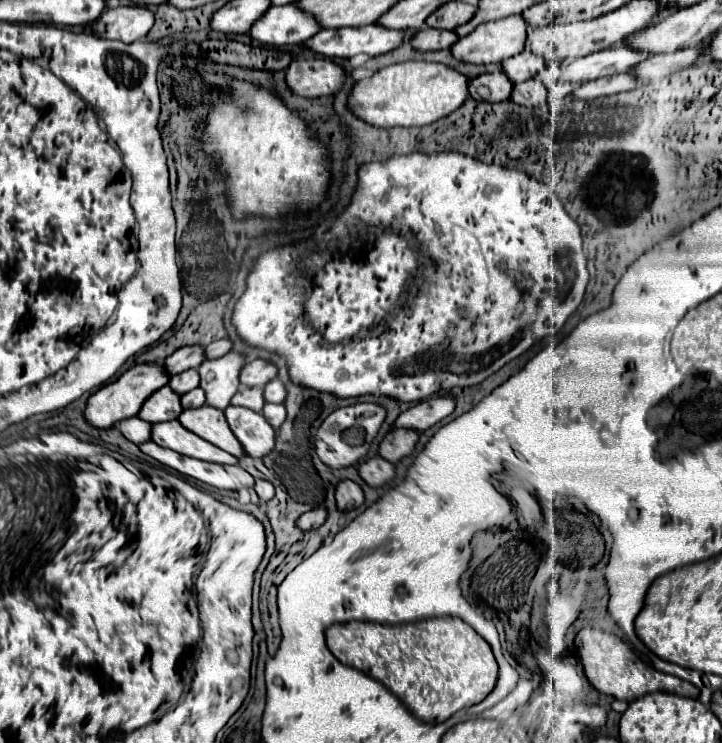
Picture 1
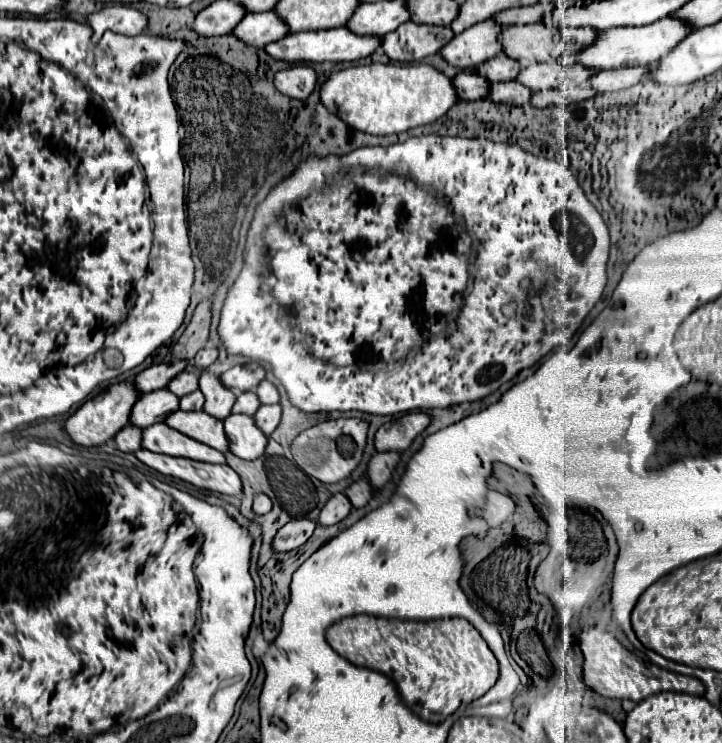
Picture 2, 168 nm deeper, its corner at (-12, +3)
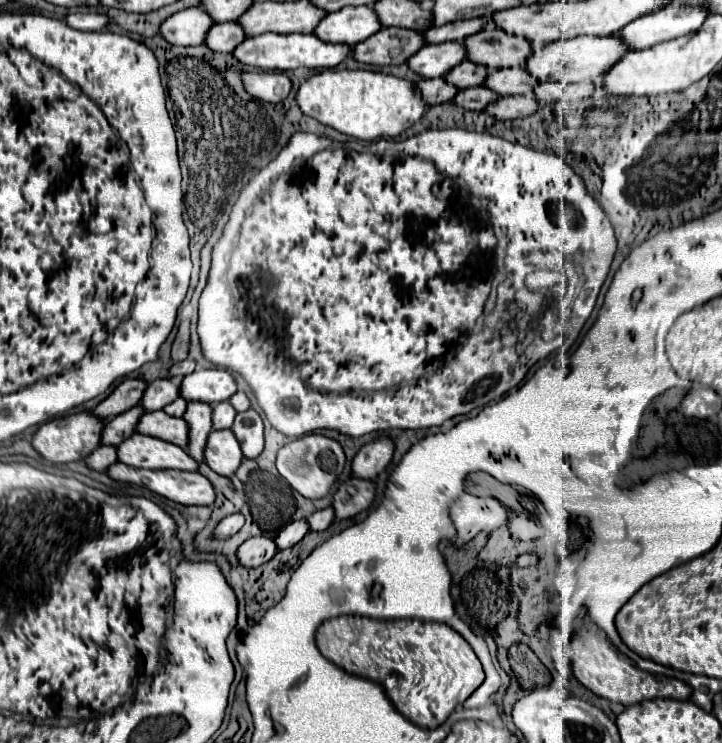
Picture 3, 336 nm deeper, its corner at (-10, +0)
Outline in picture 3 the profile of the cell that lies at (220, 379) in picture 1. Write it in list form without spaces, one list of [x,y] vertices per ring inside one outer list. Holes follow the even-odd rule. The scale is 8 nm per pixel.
[[[188,402],[184,420],[190,424],[190,444],[186,450],[194,456],[194,448],[206,448],[206,440],[212,432],[212,410],[214,406],[204,402]]]

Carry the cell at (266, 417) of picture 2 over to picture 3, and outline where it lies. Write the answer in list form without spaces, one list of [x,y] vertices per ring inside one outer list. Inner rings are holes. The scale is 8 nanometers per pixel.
[[[256,410],[238,412],[232,432],[242,444],[244,458],[256,458],[264,450],[264,420]]]

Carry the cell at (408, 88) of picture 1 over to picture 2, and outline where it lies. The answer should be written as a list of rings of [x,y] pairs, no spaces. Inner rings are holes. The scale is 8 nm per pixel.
[[[358,65],[332,73],[320,85],[320,103],[348,127],[370,135],[404,133],[442,117],[456,103],[452,81],[430,65]]]

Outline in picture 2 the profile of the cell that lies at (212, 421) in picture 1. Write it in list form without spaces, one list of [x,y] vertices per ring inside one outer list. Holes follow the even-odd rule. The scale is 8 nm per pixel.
[[[176,411],[170,413],[164,423],[204,445],[212,445],[212,449],[222,453],[228,451],[228,439],[224,437],[222,421],[208,417],[204,411]]]

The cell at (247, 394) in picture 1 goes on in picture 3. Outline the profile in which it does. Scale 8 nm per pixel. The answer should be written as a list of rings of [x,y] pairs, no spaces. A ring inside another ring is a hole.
[[[230,400],[220,402],[218,406],[214,406],[214,428],[222,430],[222,428],[230,428],[230,424],[234,422],[236,416],[236,408],[230,404]]]

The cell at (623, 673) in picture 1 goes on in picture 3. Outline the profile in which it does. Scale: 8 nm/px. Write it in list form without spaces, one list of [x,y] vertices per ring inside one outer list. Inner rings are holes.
[[[592,634],[588,638],[578,636],[572,640],[572,670],[574,670],[574,676],[578,678],[578,682],[584,684],[588,690],[592,690],[596,696],[610,702],[620,702],[624,706],[638,704],[642,700],[652,700],[652,698],[690,700],[690,696],[692,696],[692,688],[688,684],[684,686],[672,678],[668,678],[668,682],[666,682],[662,676],[634,668],[634,664],[630,664],[628,658],[620,656],[620,652],[610,644],[608,638],[602,638],[596,634]],[[642,688],[644,688],[644,696],[642,696]]]

